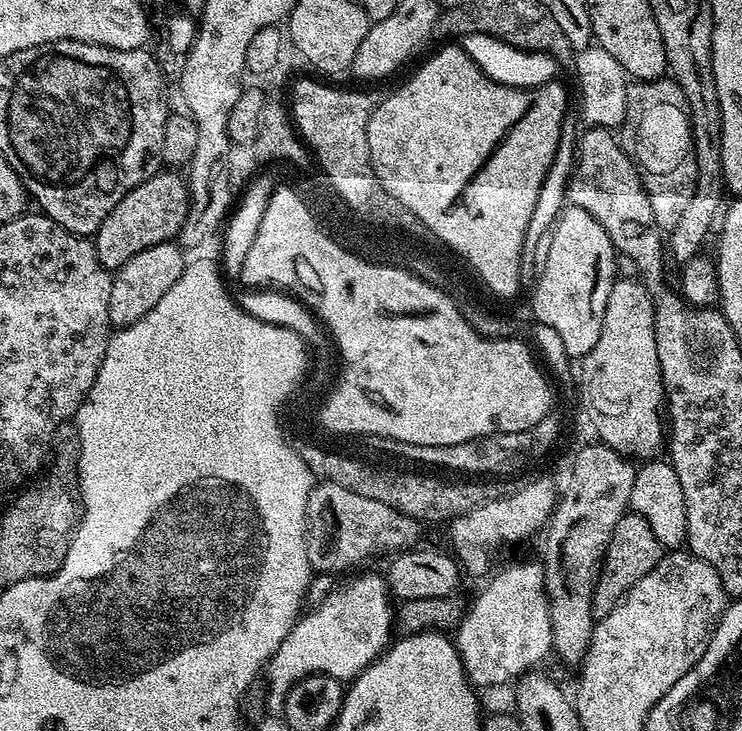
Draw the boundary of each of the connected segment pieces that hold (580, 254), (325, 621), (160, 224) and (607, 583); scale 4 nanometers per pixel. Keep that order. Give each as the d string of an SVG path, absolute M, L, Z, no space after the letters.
M565 207L556 218L552 229L554 238L550 241L550 255L542 261L538 279L531 289L532 312L549 328L556 332L564 352L568 356L583 358L594 350L594 342L598 342L598 334L602 334L602 314L606 314L606 298L610 298L612 284L618 279L616 271L616 247L610 242L610 234L598 226L598 222L586 210Z
M368 572L365 576L354 577L349 584L344 584L341 588L340 585L333 587L332 592L312 609L313 612L305 611L297 619L296 625L288 631L278 650L267 662L266 699L269 713L283 713L286 694L306 676L329 676L341 682L355 680L358 674L362 674L362 670L370 667L376 661L376 657L384 653L393 639L394 600L388 591L387 579L383 575L375 576L374 573Z
M176 170L156 172L146 182L134 186L110 214L102 222L102 226L94 234L96 257L102 266L115 270L130 262L134 254L146 250L146 246L158 246L175 241L186 222L186 214L190 197L185 177Z
M633 511L624 515L618 522L618 526L614 526L610 546L604 555L604 564L600 567L600 577L592 599L593 617L596 620L606 618L606 614L610 614L610 610L614 610L616 603L631 590L634 582L638 582L638 578L646 578L646 574L650 574L654 566L658 566L661 555L662 549L658 538L654 538L646 518Z

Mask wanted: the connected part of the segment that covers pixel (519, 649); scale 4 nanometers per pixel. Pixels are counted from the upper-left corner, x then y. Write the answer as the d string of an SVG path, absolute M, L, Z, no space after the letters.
M512 564L504 568L476 596L472 605L467 605L462 619L454 632L454 643L462 658L462 666L473 685L515 681L525 672L535 669L544 655L552 652L552 627L548 596L544 593L544 569L536 564Z

